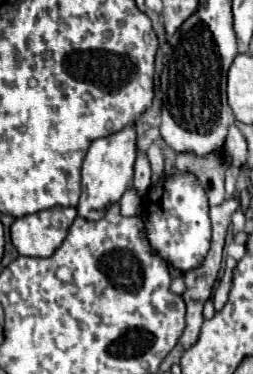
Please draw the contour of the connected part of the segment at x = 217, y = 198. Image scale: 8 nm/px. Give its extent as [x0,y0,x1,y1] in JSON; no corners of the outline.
[175,153,225,205]

